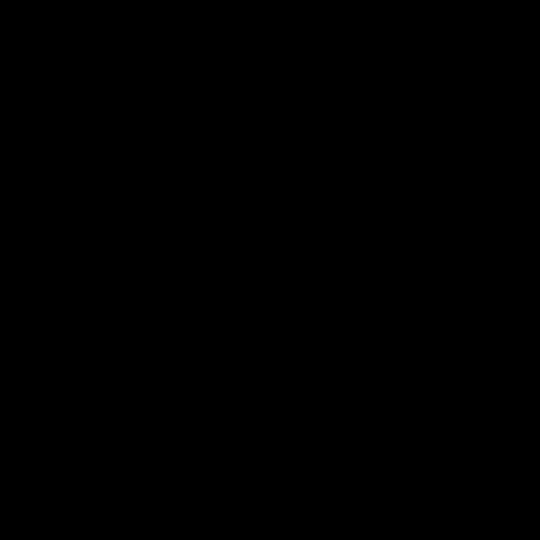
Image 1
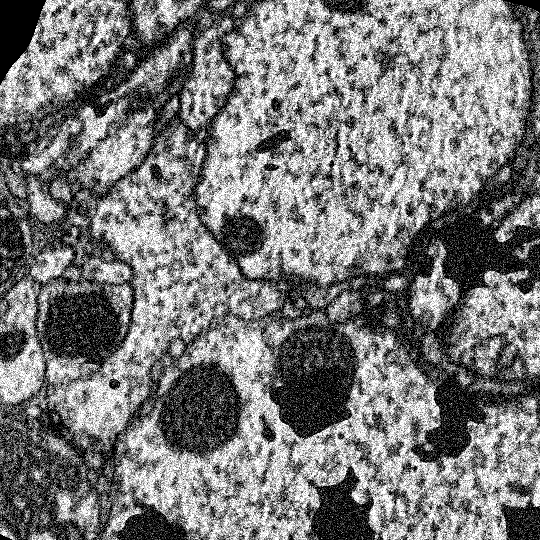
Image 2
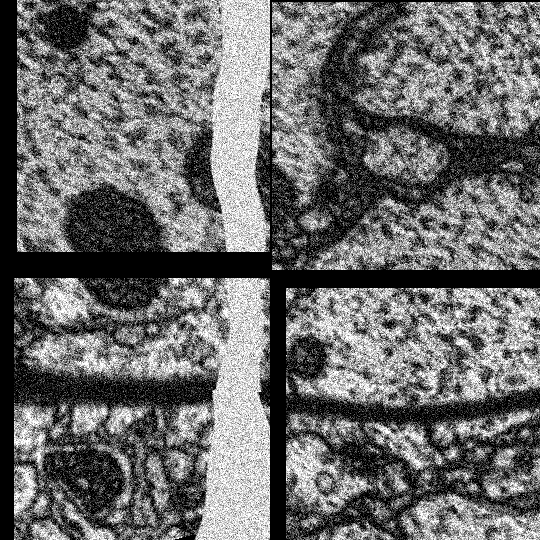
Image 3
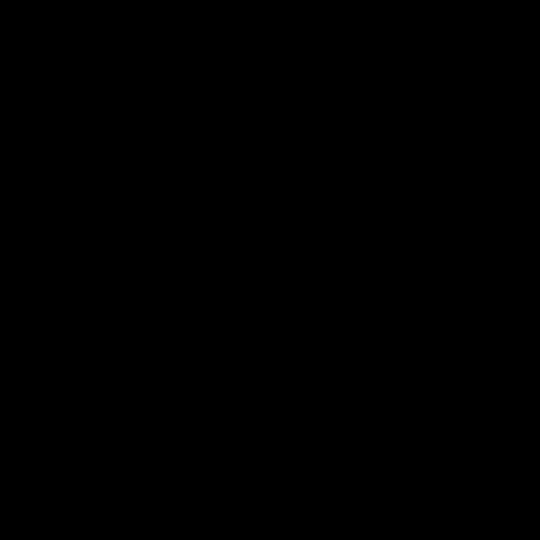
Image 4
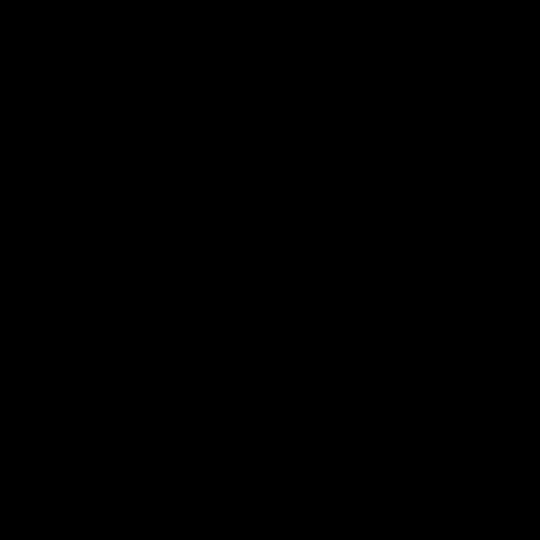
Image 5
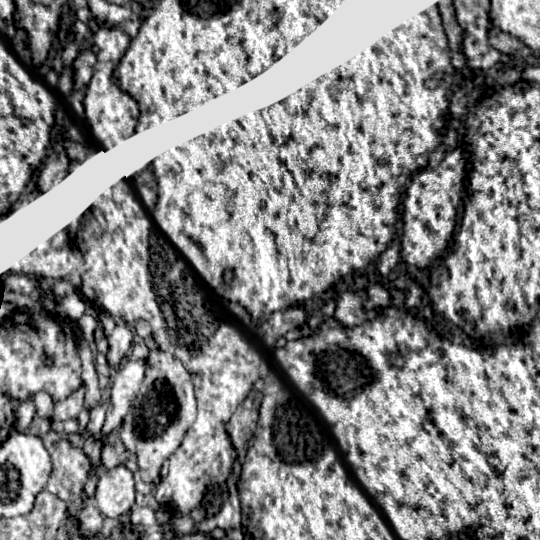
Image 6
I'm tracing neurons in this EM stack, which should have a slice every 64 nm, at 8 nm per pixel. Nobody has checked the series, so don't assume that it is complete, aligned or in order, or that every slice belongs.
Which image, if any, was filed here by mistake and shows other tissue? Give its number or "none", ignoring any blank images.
none

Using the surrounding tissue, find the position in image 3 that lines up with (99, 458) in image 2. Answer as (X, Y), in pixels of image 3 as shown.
(26, 332)

